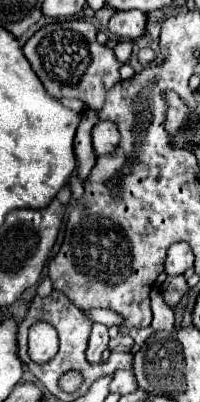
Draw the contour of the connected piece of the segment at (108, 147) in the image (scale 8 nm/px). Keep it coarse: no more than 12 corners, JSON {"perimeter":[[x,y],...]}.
{"perimeter":[[98,121],[92,145],[98,155],[118,145],[118,129],[112,121]]}

